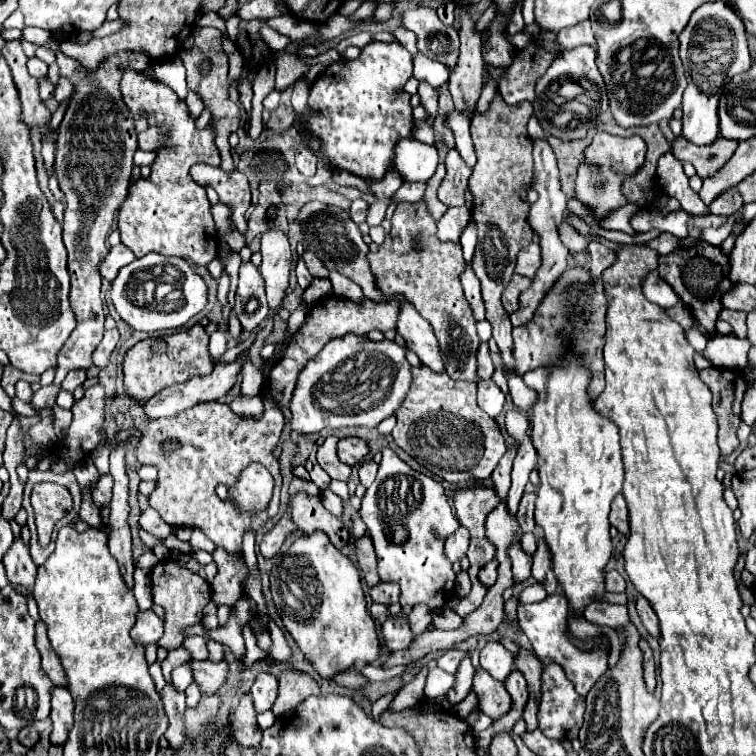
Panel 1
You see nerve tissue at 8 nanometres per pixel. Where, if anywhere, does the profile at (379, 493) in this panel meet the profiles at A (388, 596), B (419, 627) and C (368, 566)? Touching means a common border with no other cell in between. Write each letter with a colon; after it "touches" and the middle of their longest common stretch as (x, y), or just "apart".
A: touches (396, 583)
B: touches (425, 604)
C: touches (375, 554)

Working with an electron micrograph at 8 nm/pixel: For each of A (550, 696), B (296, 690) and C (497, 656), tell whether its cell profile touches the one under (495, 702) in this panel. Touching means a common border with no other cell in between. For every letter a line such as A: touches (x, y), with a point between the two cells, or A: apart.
A: apart
B: apart
C: touches (491, 675)

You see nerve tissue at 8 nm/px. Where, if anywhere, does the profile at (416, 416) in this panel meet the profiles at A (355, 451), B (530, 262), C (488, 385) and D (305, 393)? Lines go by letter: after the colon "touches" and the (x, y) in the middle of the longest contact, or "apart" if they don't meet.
A: apart
B: apart
C: touches (480, 406)
D: touches (407, 392)

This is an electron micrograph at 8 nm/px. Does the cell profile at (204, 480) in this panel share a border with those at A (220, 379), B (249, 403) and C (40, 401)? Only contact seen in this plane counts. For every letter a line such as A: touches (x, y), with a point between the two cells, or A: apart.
A: touches (178, 412)
B: touches (247, 418)
C: apart

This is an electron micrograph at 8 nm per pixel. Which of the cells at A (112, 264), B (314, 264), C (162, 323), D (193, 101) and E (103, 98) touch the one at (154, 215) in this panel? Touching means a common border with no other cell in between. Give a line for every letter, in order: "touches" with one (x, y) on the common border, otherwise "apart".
A: touches (129, 248)
B: apart
C: touches (167, 255)
D: touches (187, 112)
E: touches (120, 92)

